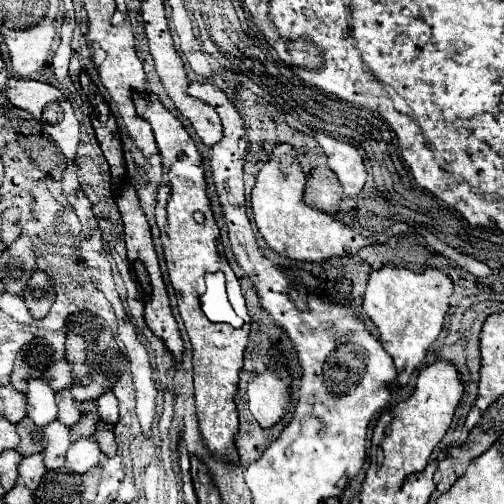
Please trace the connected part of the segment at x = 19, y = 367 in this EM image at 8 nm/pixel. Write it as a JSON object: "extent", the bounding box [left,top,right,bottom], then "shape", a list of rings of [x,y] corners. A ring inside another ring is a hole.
{"extent":[10,339,54,393],"shape":[[[34,339],[28,345],[24,345],[22,351],[16,355],[14,371],[10,375],[12,387],[18,389],[20,393],[26,393],[28,381],[42,377],[44,369],[48,369],[48,365],[54,363],[52,353],[54,351],[52,351],[50,343],[46,343],[42,339]]]}

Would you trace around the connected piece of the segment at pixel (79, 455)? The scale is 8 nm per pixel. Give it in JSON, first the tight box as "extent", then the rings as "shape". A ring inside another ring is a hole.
{"extent":[66,437,100,475],"shape":[[[94,437],[88,439],[80,439],[76,443],[72,443],[72,447],[66,453],[66,467],[78,475],[90,471],[94,465],[98,465],[100,461],[100,447],[96,445]]]}

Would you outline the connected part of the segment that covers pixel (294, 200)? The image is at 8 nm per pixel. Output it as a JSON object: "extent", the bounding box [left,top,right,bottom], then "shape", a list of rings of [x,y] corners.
{"extent":[250,143,376,263],"shape":[[[278,143],[268,163],[264,163],[262,171],[258,173],[258,181],[250,193],[256,227],[260,235],[266,235],[266,243],[274,253],[300,263],[322,263],[332,257],[356,255],[362,247],[376,243],[354,233],[350,227],[336,221],[334,217],[322,211],[308,209],[302,203],[304,183],[306,175],[298,165],[296,151],[288,143]]]}

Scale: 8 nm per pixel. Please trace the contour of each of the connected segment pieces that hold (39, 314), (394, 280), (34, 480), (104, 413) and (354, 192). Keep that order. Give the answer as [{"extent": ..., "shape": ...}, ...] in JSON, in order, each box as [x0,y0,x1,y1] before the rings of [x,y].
[{"extent":[22,271,56,319],"shape":[[[34,271],[22,297],[24,297],[24,303],[28,305],[32,319],[42,319],[50,311],[50,305],[54,303],[56,291],[46,289],[46,273],[44,271]]]},{"extent":[362,267,452,387],"shape":[[[382,267],[370,273],[364,293],[362,309],[378,329],[378,339],[384,351],[394,359],[398,377],[396,387],[404,387],[412,373],[422,367],[428,347],[436,341],[444,313],[448,309],[448,297],[452,295],[452,281],[438,269],[426,269],[424,273],[412,273],[398,267]]]},{"extent":[18,453,44,489],"shape":[[[36,453],[32,457],[24,457],[20,467],[18,467],[18,473],[20,473],[20,483],[24,483],[28,489],[36,489],[42,475],[44,475],[44,463],[42,463],[42,455]]]},{"extent":[98,391,118,425],"shape":[[[112,391],[104,393],[100,399],[98,399],[98,415],[102,421],[114,425],[118,421],[118,401],[114,397]]]},{"extent":[316,133,366,197],"shape":[[[316,133],[316,141],[324,149],[328,165],[332,165],[332,171],[340,179],[344,193],[348,197],[358,197],[366,181],[366,167],[360,145],[348,145],[348,141],[332,141],[332,137],[324,137],[324,133]]]}]

